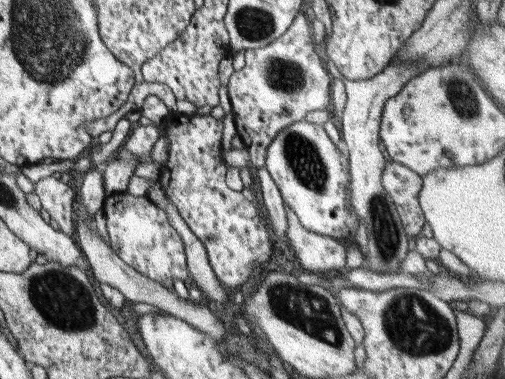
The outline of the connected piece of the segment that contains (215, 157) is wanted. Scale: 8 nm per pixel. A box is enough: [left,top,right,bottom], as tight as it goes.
[158,113,273,288]

